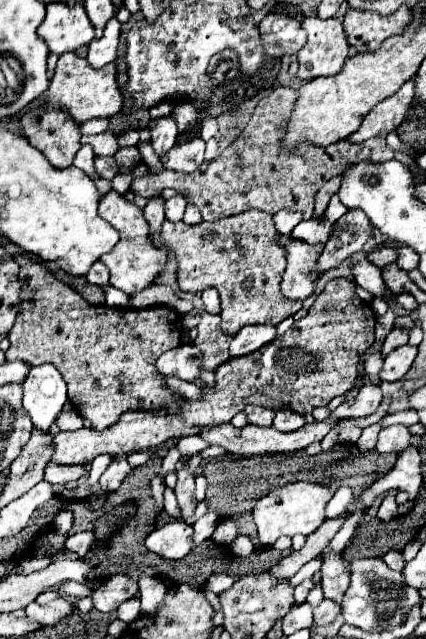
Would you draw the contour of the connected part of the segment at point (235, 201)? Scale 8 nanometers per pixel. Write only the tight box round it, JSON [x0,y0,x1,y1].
[134,86,394,222]

